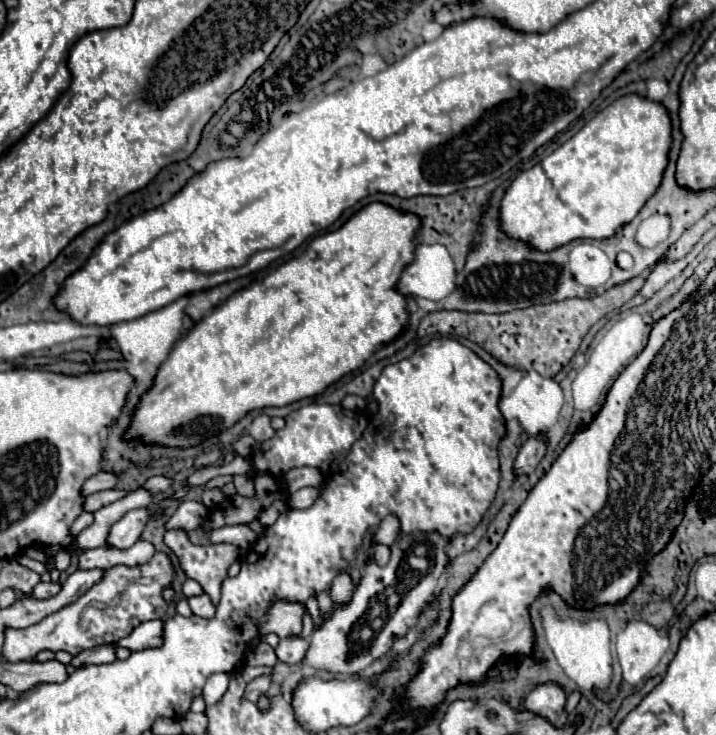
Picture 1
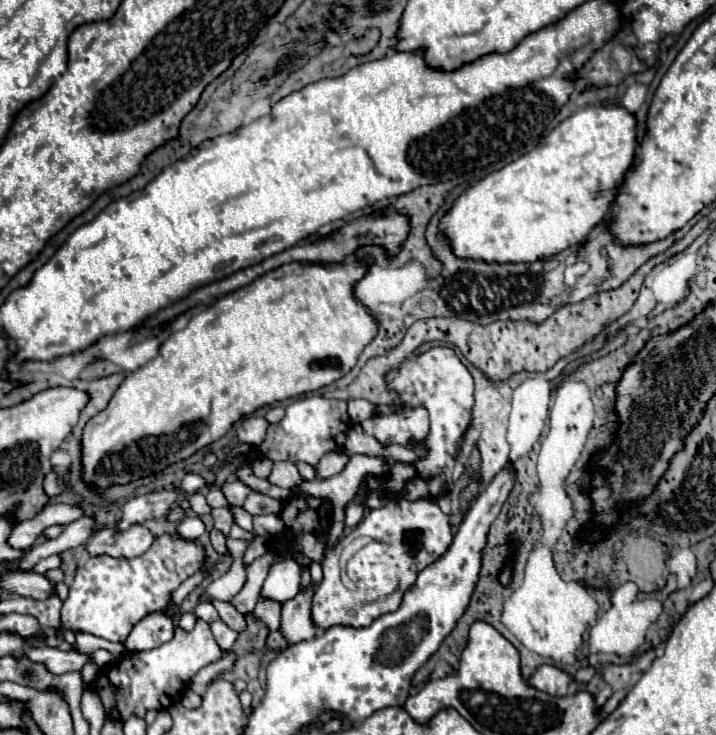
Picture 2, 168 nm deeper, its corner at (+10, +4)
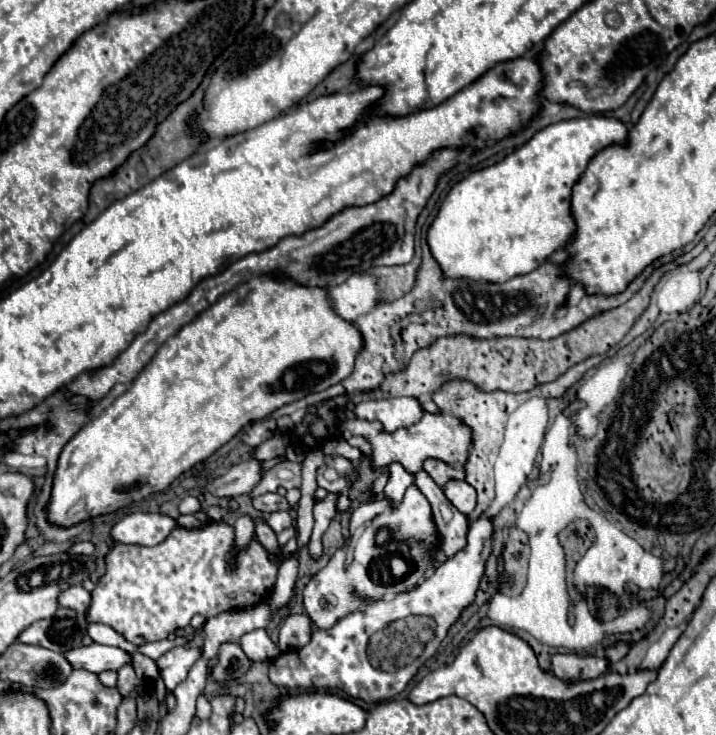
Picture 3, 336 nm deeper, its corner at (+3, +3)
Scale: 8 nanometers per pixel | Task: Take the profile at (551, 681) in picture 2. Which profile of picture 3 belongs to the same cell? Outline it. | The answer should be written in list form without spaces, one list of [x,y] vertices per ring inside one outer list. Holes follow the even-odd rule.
[[[557,653],[551,659],[551,671],[559,679],[595,679],[603,675],[609,667],[607,657],[597,657],[597,655],[577,655],[577,653]]]

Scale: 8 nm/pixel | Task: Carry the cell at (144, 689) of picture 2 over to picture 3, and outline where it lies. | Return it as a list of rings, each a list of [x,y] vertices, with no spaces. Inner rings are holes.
[[[177,645],[165,655],[161,655],[161,659],[157,661],[157,667],[161,669],[167,691],[173,691],[187,677],[189,669],[199,657],[201,657],[199,649],[185,647],[185,645]]]

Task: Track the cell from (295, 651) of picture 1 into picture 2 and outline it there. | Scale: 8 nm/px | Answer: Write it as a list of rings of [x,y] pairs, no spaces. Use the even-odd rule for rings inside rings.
[[[308,586],[306,592],[298,592],[296,598],[282,604],[282,620],[280,632],[288,640],[288,644],[298,644],[300,640],[312,640],[316,636],[316,626],[310,618],[310,600],[314,594],[314,586]]]

